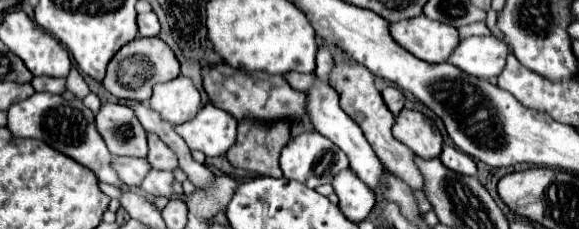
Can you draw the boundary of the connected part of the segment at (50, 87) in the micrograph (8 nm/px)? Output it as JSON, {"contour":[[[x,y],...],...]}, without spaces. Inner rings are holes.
{"contour":[[[34,77],[32,81],[32,87],[36,91],[48,91],[48,93],[62,93],[66,87],[64,87],[64,79],[54,79],[54,77]]]}

